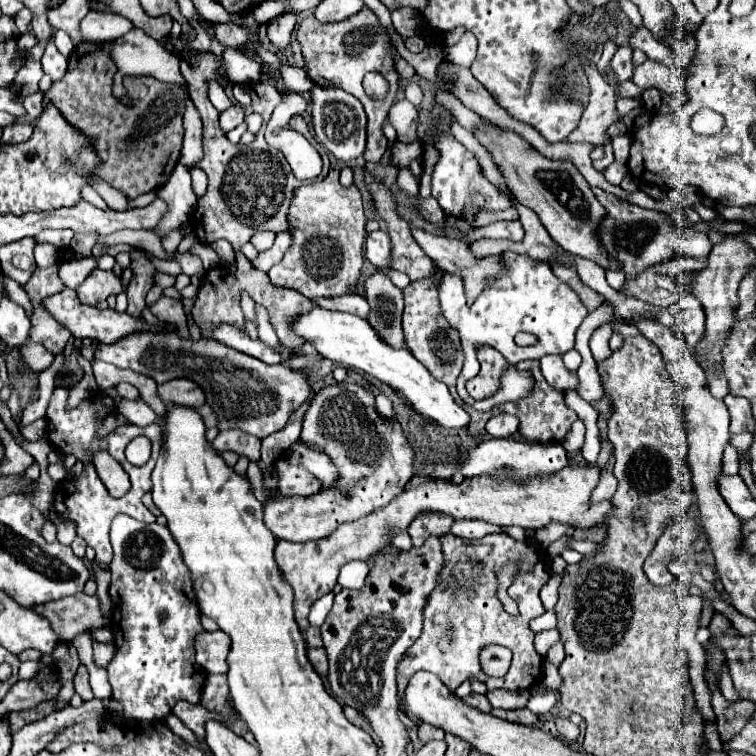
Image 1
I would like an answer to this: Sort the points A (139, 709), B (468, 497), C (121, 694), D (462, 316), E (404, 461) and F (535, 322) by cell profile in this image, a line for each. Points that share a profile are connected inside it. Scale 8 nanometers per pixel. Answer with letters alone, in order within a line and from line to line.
A C
B
D F
E

